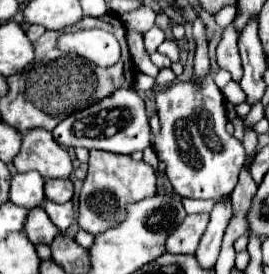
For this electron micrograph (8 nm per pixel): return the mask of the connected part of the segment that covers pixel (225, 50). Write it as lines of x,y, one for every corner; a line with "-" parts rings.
229,25
225,29
223,39
217,45
215,55
217,55
217,65
221,69
227,69
231,73
231,77
235,81
239,81
243,71
241,71
241,57
239,57
239,51
237,51
237,33
235,33
233,25

